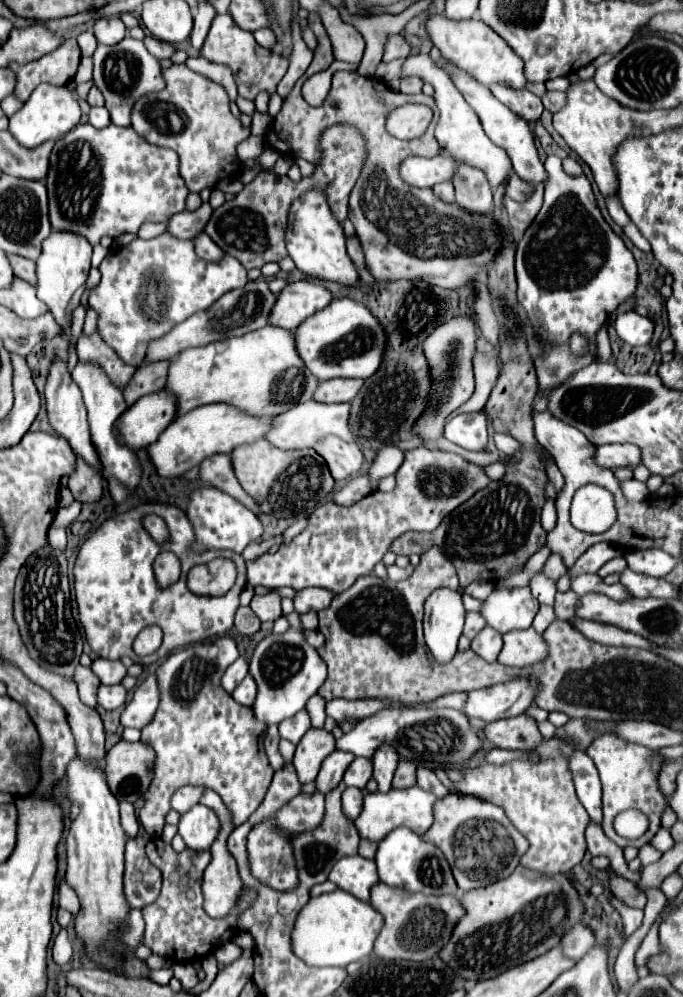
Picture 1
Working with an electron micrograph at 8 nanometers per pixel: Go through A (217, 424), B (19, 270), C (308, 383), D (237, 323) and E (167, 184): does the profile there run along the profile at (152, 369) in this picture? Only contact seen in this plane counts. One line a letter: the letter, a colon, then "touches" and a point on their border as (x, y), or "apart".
A: apart
B: apart
C: touches (167, 373)
D: touches (158, 360)
E: apart

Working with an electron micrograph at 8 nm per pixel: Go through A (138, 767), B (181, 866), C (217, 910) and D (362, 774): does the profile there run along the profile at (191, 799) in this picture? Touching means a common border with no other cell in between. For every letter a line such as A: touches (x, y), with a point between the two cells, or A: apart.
A: apart
B: apart
C: touches (201, 795)
D: apart

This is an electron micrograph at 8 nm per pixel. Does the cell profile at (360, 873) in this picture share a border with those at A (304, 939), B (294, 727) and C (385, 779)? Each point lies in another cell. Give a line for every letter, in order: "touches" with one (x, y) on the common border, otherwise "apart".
A: touches (353, 894)
B: apart
C: apart

